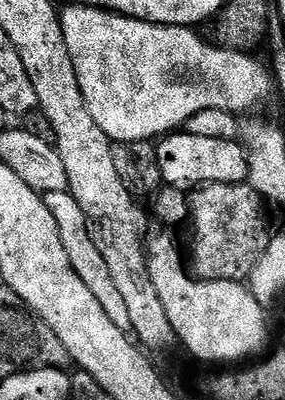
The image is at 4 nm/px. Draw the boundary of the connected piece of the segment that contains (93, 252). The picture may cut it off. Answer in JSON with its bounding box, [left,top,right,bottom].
[43,192,132,331]

